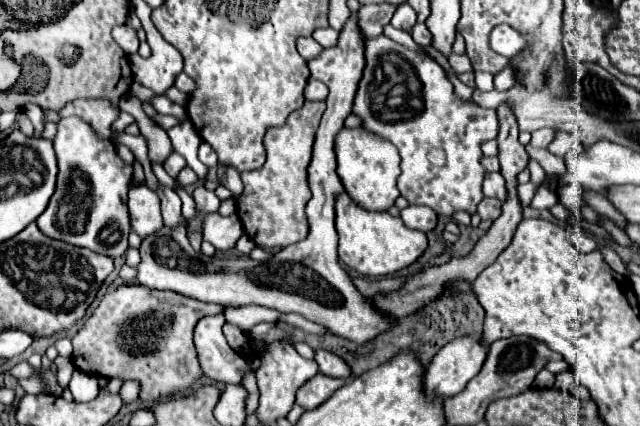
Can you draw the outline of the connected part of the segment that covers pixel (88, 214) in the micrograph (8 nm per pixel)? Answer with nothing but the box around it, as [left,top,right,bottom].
[38,117,132,259]

